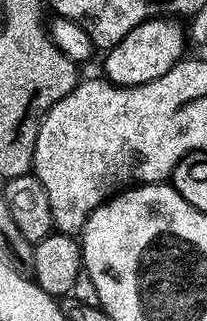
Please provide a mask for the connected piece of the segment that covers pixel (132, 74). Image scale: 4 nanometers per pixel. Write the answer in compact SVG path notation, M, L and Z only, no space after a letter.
M149 17L140 22L118 45L109 48L105 54L103 76L119 87L137 87L164 76L185 54L186 29L179 23L174 17Z

